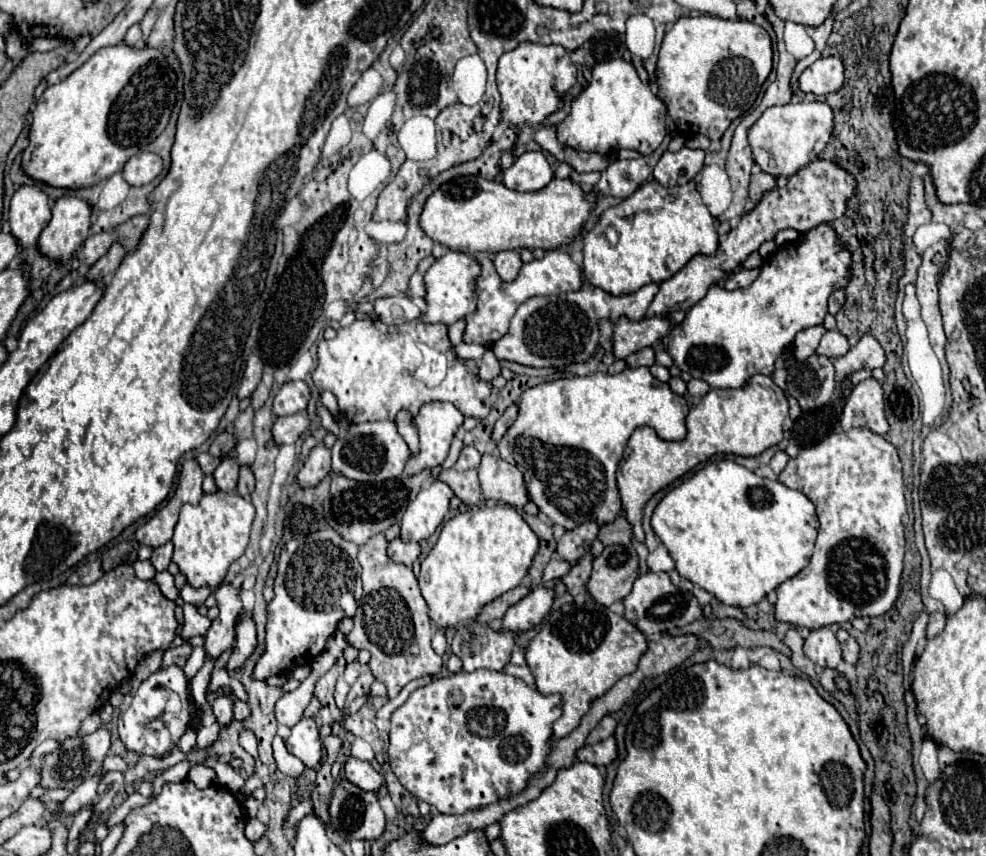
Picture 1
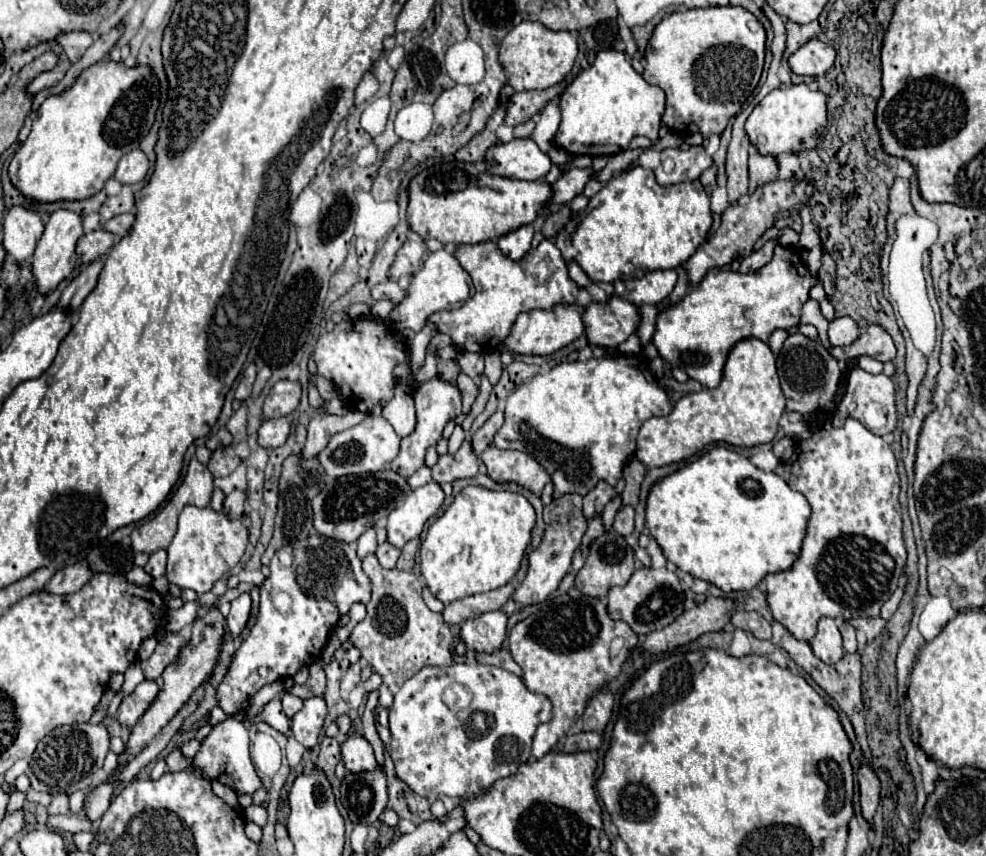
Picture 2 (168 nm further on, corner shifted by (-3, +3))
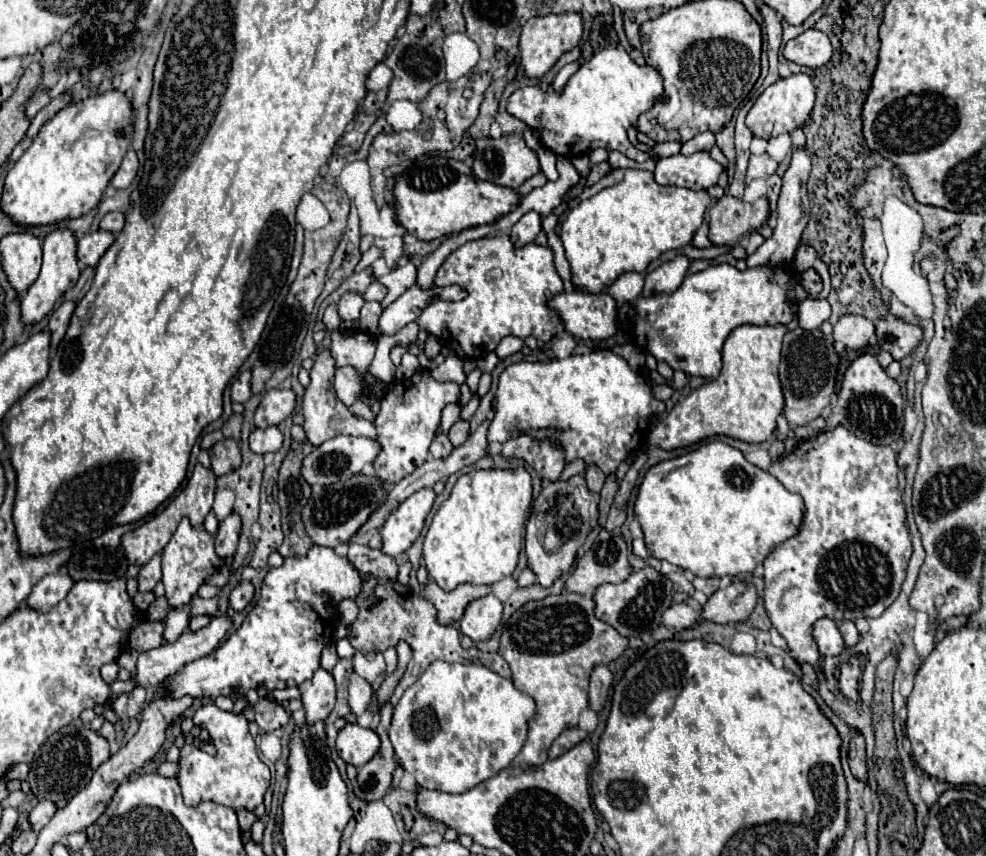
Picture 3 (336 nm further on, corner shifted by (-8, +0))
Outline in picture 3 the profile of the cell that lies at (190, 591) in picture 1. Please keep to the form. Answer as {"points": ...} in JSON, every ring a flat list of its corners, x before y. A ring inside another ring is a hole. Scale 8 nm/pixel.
{"points":[[190,604,182,606,182,608,174,608,168,616,166,616,166,630,164,630,164,636,166,640,174,642,178,640,178,636,182,636,182,632,188,628,190,624]]}

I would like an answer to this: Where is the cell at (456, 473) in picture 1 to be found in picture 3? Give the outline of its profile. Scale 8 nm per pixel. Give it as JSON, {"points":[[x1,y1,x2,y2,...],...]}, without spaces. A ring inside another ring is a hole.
{"points":[[436,434,434,442,432,442,432,446,430,446,432,458,446,458,446,456,450,456,452,450,454,450,454,446,452,446,452,442,448,440,448,436]]}

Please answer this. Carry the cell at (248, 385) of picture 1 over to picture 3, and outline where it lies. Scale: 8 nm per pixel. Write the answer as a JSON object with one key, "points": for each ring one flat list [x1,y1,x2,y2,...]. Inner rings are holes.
{"points":[[248,370,248,372,240,372,240,374,234,378,232,388,230,388,234,402,244,404,246,400,250,400,250,396,252,396,252,392,250,392,250,378,252,378,250,370]]}

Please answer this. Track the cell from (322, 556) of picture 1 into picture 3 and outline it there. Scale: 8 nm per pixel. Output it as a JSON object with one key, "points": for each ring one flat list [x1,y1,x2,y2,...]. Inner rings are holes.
{"points":[[312,546,306,556,292,556,284,558,280,568,272,568,262,584,260,602,252,608,246,622,242,622,240,630,232,634,218,650,210,656,194,660,184,666,184,672,168,678,170,696,180,698,190,694,194,698,210,698,216,700,218,696,226,696,232,702,244,698,248,690,264,686,268,690,284,690,288,686,300,686,320,668,320,654,322,648,330,642,336,624,338,624,338,604,342,600,356,600,362,590,362,578,354,564,348,558,338,556,332,548,326,546]]}

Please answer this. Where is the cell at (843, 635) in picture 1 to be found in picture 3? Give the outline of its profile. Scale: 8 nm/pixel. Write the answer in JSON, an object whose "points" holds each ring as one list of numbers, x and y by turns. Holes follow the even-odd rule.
{"points":[[840,620,840,622,838,622,838,630,842,632,844,642,846,642,848,648,852,648,854,644,858,644,860,634,858,634,858,628,856,628,854,622,850,622,850,620]]}

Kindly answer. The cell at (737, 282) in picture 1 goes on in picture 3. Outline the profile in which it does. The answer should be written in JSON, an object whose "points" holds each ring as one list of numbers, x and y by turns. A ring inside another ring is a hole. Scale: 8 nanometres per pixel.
{"points":[[794,150,792,152,792,164,784,174,784,184,782,184,782,192,778,198,778,224,774,228,772,238,768,238,754,254,748,256,746,264,748,268,756,268,762,264,772,264,772,266,782,266,792,262,794,258,794,250,802,238,802,232,808,224,808,212,810,212,810,202,806,196,806,180,808,180,808,172,810,172,810,158,806,154,806,150]]}

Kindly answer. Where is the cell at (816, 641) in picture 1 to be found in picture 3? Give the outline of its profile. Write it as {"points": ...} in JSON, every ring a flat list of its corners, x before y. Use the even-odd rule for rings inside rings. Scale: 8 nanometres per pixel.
{"points":[[820,618,814,624,814,638,820,648,820,656,840,656,846,650,844,638,836,622,830,618]]}

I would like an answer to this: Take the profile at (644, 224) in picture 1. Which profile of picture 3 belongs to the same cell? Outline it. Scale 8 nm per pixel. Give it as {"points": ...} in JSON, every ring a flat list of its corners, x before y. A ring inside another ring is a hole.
{"points":[[612,170,571,201,572,210,560,228,572,282,582,286,582,292,598,294,606,292,626,272,646,272,650,262,656,262,662,254,692,244,710,204,712,198,706,190,660,186,646,170]]}

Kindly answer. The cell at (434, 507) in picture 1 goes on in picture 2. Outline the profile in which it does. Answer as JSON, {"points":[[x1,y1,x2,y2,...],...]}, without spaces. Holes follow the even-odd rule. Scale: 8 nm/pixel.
{"points":[[435,481,411,491,403,505,393,509,387,517,387,541,401,549,407,541,419,537,427,519,433,517,443,505,443,499,445,495]]}

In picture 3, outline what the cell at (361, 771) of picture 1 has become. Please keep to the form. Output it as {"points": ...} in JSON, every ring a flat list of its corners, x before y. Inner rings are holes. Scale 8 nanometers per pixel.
{"points":[[346,724,346,728,340,730,336,738,338,756,346,764,354,764,356,768,370,762,378,754,378,748,380,738,376,736,376,732,362,728,358,724]]}

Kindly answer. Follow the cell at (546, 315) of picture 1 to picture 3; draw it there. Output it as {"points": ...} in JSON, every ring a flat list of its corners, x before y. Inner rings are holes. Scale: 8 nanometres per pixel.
{"points":[[678,256,650,270,646,274,642,296,650,296,650,292,674,292,674,288,678,288,678,284,682,284,682,280,686,278,688,266,690,260,686,256]]}

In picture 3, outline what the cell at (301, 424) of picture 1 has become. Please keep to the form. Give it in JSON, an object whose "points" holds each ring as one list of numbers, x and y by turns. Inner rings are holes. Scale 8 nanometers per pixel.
{"points":[[278,426,270,428,256,428,250,434,250,450,256,454,268,454,268,452,278,452,282,448,284,434]]}

